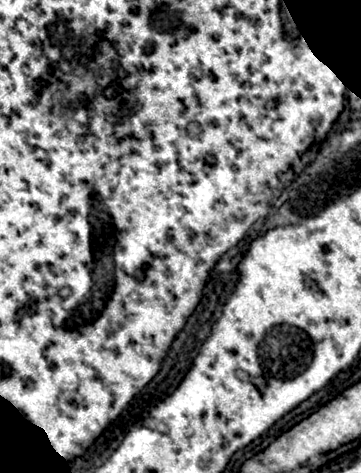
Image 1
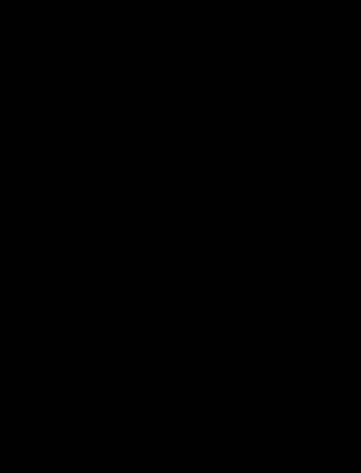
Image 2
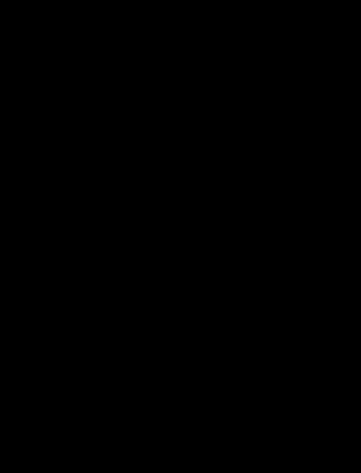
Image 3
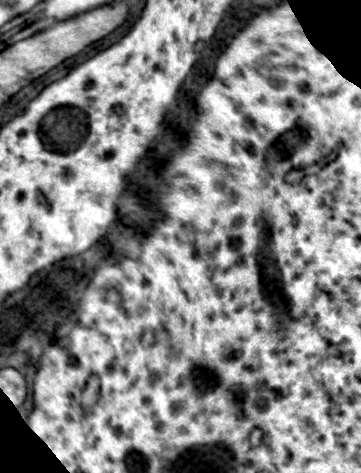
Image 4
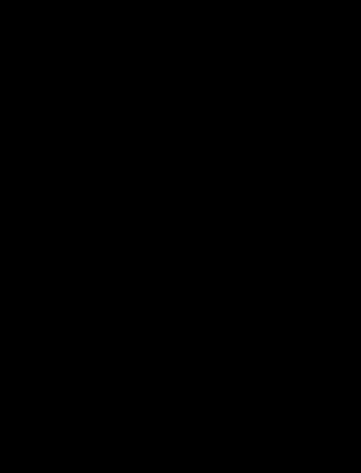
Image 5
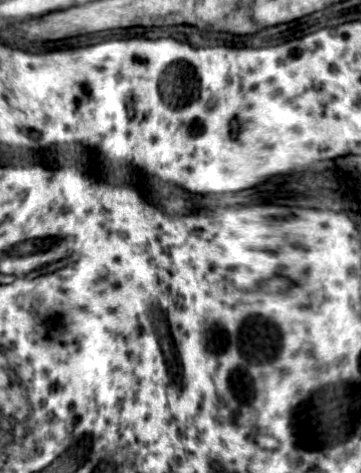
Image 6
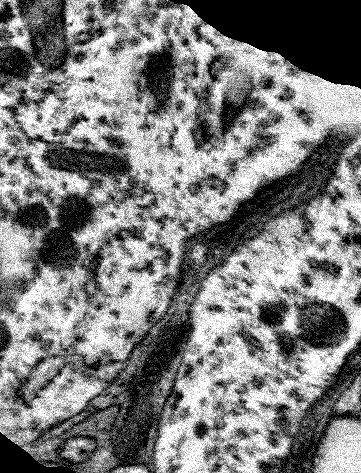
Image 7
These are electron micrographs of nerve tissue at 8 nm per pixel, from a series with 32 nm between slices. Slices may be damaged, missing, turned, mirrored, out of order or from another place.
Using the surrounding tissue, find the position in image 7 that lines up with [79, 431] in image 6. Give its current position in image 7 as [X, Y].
[68, 56]

